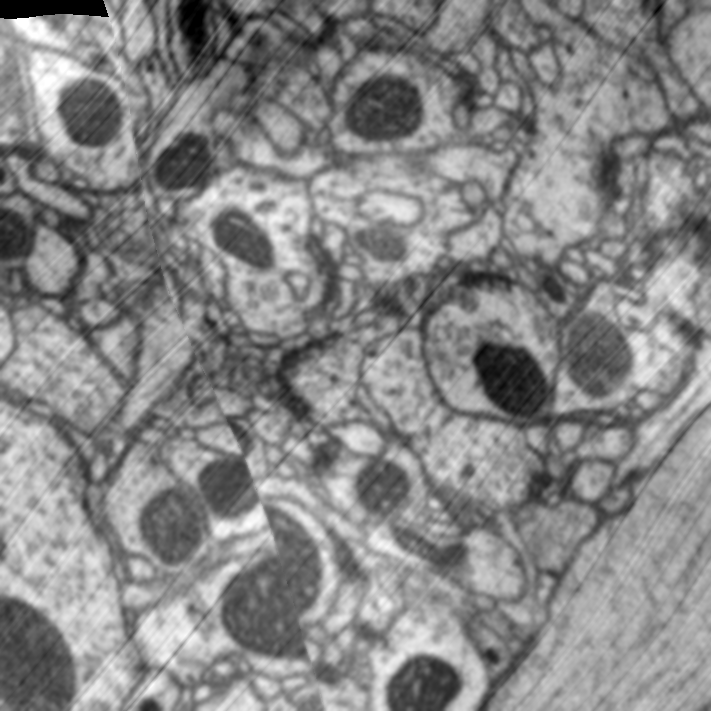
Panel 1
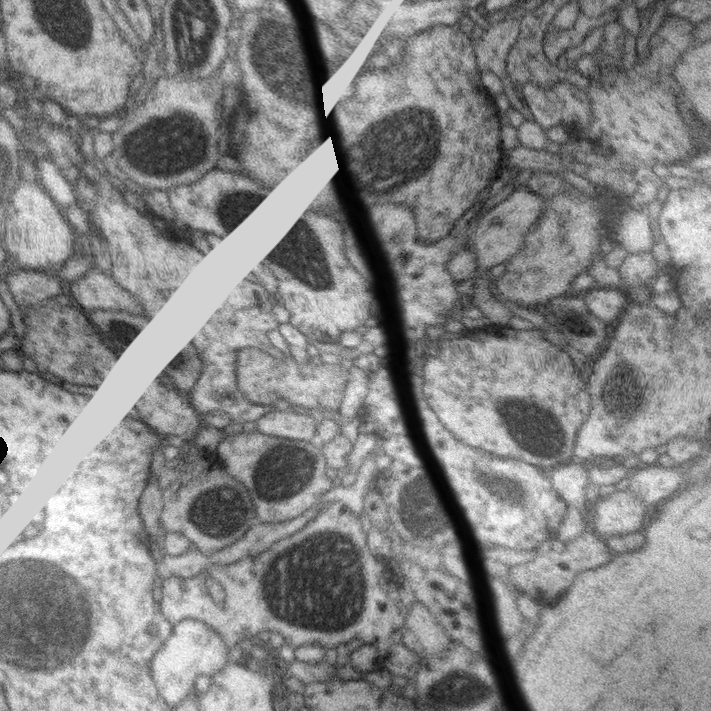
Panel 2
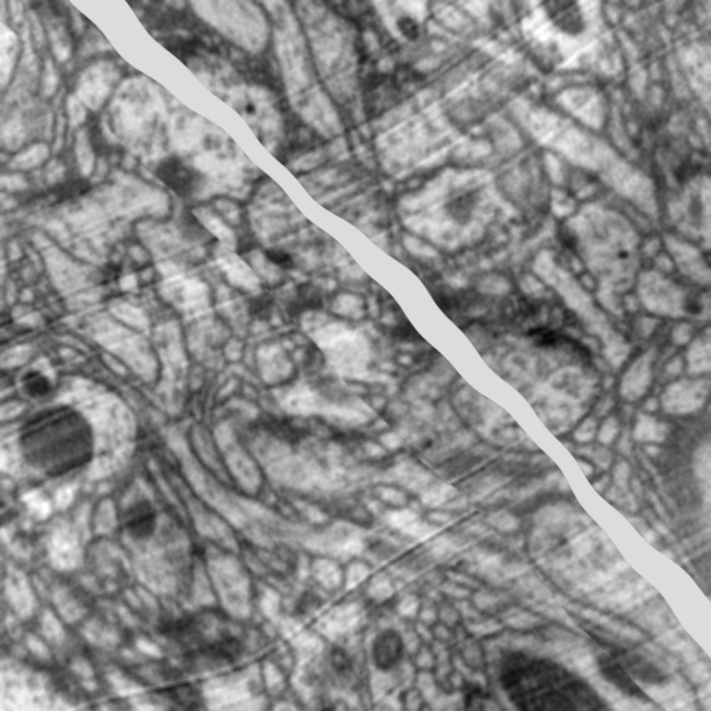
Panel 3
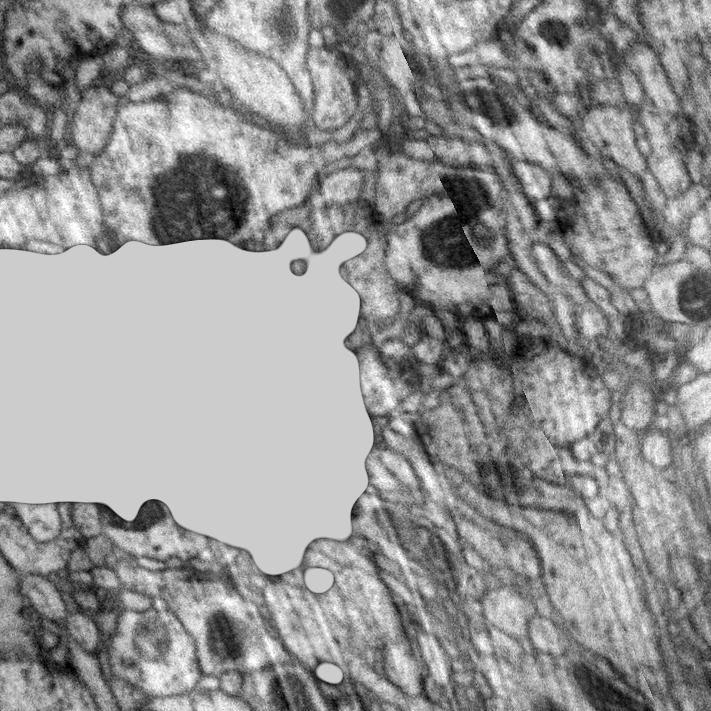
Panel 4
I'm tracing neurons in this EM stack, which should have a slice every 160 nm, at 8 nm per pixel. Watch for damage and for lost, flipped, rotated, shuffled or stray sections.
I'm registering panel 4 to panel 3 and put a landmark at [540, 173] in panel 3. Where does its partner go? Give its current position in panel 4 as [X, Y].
[535, 181]

